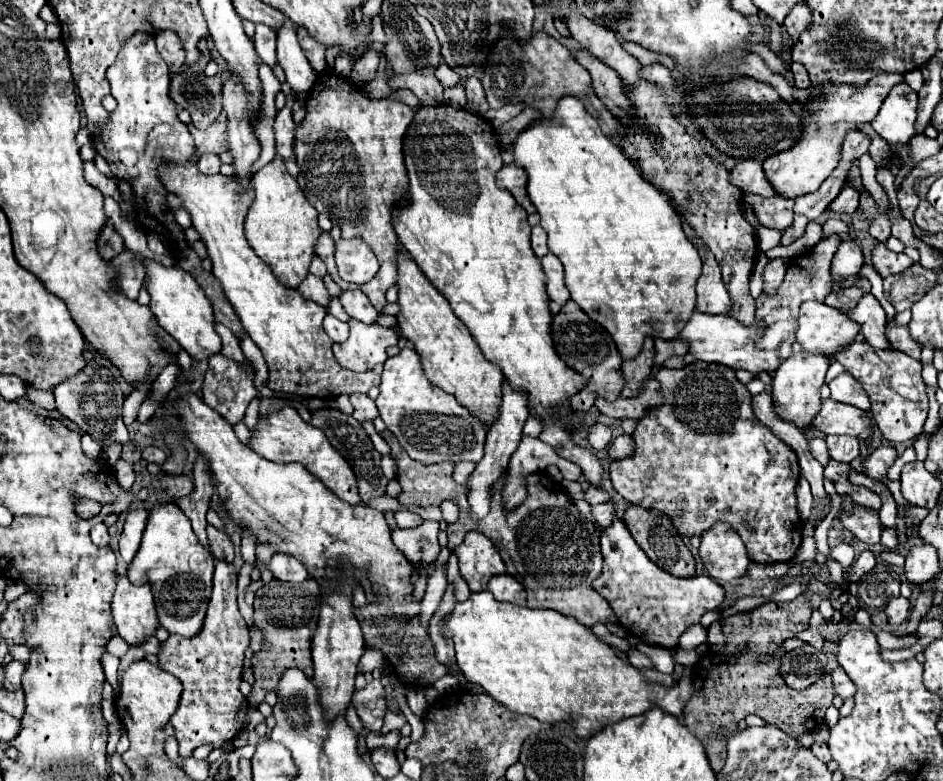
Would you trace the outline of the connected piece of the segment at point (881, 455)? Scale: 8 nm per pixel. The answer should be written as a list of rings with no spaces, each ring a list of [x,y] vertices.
[[[881,446],[877,448],[863,464],[865,464],[865,474],[875,478],[875,480],[883,480],[887,474],[887,468],[893,466],[893,462],[897,460],[897,450],[893,446]]]

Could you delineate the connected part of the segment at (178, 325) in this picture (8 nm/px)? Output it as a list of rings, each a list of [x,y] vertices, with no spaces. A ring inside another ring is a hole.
[[[141,260],[147,272],[145,284],[147,292],[151,296],[151,312],[155,314],[159,326],[171,334],[181,348],[193,358],[193,360],[209,360],[209,356],[215,356],[221,352],[221,338],[215,332],[215,320],[213,320],[213,308],[211,302],[205,298],[203,288],[181,268],[165,268],[157,262],[145,262]]]

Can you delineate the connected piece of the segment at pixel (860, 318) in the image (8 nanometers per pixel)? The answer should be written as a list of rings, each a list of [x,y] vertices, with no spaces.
[[[865,294],[859,300],[857,308],[847,312],[847,316],[861,326],[861,334],[873,348],[883,348],[883,350],[891,348],[889,340],[885,338],[885,326],[887,326],[885,310],[881,308],[881,304],[873,294]]]

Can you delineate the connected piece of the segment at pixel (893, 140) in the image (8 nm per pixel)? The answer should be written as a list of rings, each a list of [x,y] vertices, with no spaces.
[[[905,82],[897,84],[885,98],[871,126],[889,144],[907,144],[917,134],[917,100],[917,92],[913,92]]]

